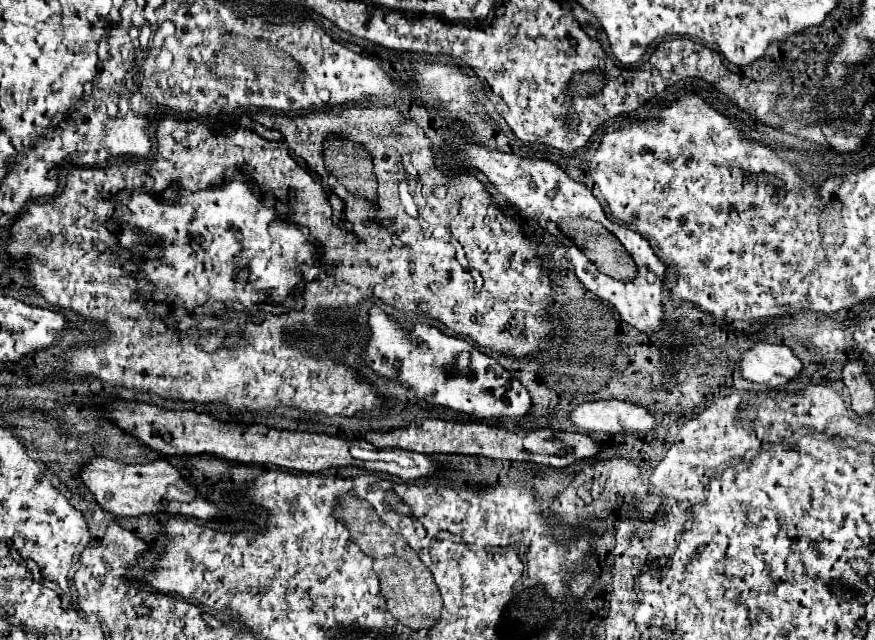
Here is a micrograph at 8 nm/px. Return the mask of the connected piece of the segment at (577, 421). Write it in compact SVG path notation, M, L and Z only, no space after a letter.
M620 400L584 402L568 416L572 424L584 432L630 432L646 436L656 428L652 414L644 406Z

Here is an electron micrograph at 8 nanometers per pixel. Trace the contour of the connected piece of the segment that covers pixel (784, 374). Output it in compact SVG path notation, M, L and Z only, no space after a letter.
M758 342L754 348L742 352L740 372L746 380L756 384L768 384L772 388L796 378L802 370L802 362L786 344Z

